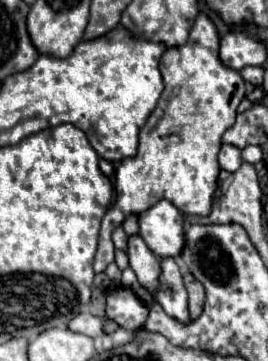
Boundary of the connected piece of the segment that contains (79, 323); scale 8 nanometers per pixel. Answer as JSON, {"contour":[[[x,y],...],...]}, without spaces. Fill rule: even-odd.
{"contour":[[[79,312],[69,324],[67,324],[67,328],[71,330],[71,332],[79,332],[79,334],[85,334],[85,336],[91,336],[91,338],[97,338],[97,336],[101,336],[103,334],[103,324],[101,324],[101,320],[97,318],[97,316],[93,316],[93,314],[89,314],[89,312]]]}

